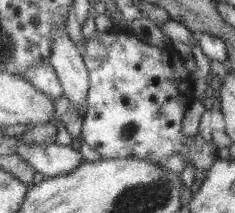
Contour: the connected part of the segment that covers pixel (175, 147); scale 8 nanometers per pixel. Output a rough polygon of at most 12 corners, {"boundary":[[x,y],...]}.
{"boundary":[[122,26],[89,38],[82,143],[102,159],[218,159],[183,137],[185,59]]}

